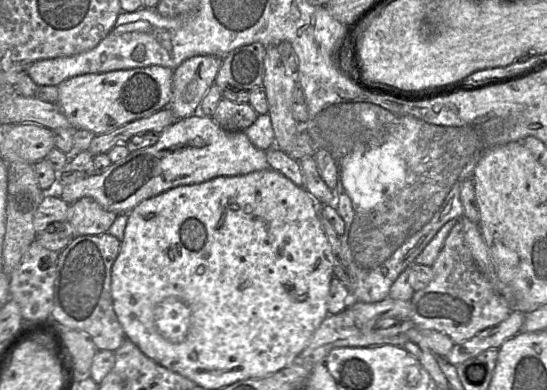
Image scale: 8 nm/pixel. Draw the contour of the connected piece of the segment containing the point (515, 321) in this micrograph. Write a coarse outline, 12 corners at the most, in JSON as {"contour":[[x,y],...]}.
{"contour":[[512,310],[499,324],[454,344],[444,357],[457,366],[498,349],[521,332],[524,312]]}

